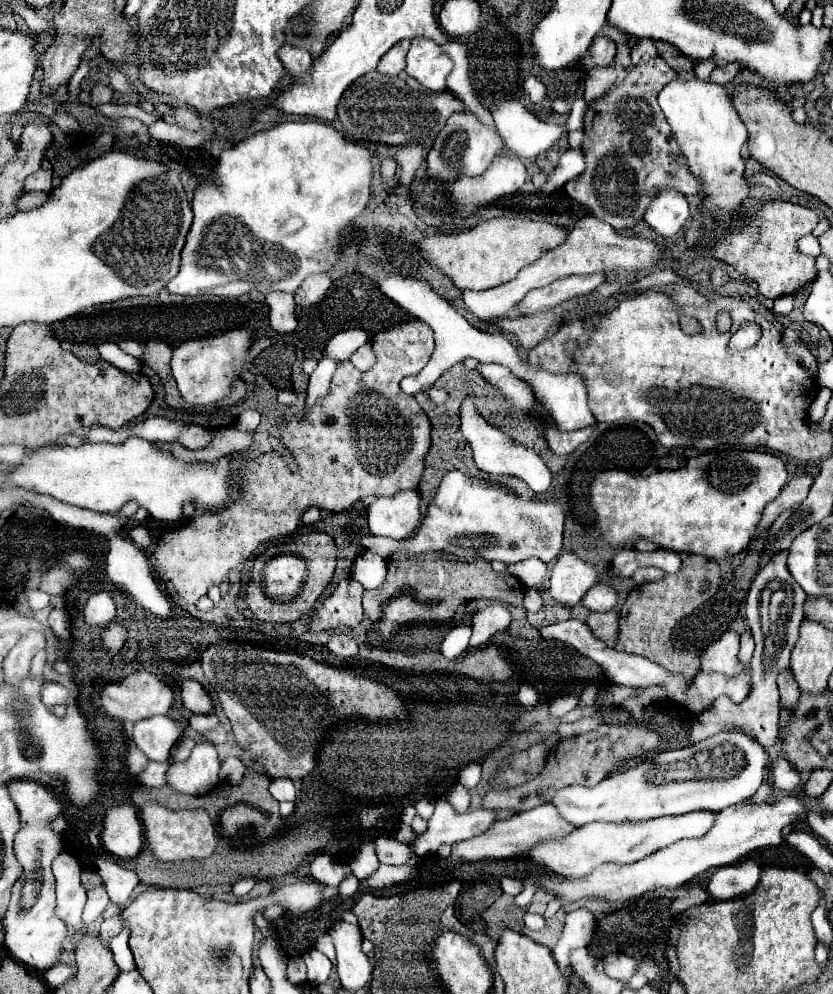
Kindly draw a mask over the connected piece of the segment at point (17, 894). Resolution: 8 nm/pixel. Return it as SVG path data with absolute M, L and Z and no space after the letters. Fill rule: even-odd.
M15 779L7 783L7 791L21 815L21 827L15 835L15 855L23 865L23 875L13 885L13 897L5 915L5 947L9 953L31 969L49 969L63 953L63 941L67 937L65 923L55 915L55 877L51 863L61 855L61 833L51 829L55 817L63 813L59 799L39 781Z

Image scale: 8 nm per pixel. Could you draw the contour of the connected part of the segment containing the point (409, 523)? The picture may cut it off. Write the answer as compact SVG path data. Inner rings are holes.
M399 491L393 497L379 497L367 505L367 523L373 535L409 539L419 527L419 493Z

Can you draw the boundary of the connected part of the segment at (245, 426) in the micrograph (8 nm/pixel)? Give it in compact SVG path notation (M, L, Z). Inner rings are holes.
M245 409L239 419L237 419L237 429L243 429L243 431L253 431L257 425L259 425L259 413L255 409Z

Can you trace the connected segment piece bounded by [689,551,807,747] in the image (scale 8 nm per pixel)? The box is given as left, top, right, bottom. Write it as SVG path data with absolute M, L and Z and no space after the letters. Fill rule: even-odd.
M787 551L775 553L771 561L757 573L747 595L747 623L755 639L755 653L751 659L753 693L747 697L747 701L739 705L735 705L724 695L717 698L711 711L703 711L701 715L695 717L695 723L691 725L689 745L701 743L711 735L736 727L751 731L763 747L771 747L777 741L779 691L777 691L775 677L779 669L785 669L789 665L791 649L799 637L799 625L803 621L805 601L807 601L807 593L797 585L797 581L791 577L787 569Z

